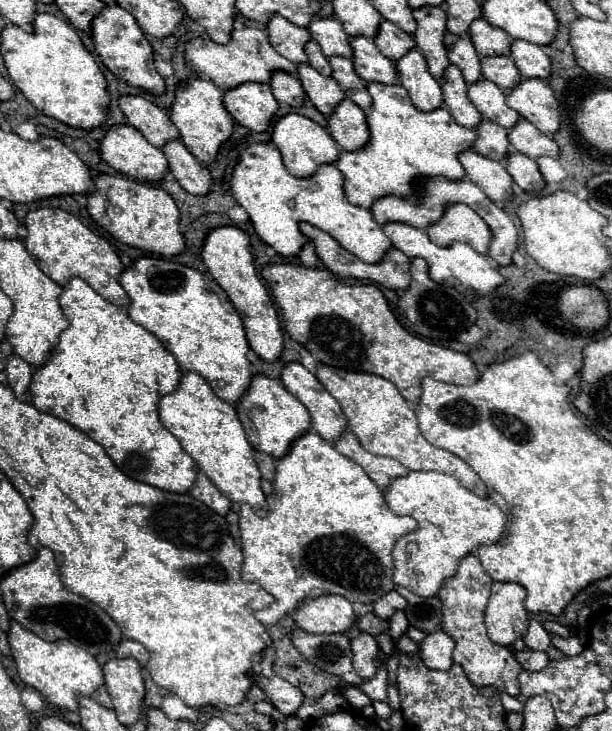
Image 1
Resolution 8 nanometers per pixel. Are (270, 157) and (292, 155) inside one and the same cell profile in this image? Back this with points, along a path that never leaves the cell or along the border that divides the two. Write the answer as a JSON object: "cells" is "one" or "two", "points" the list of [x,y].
{"cells":"two","points":[[270,142],[274,143],[274,146],[280,151],[286,170],[292,176],[297,176],[298,178],[312,176],[322,164],[334,163]]}

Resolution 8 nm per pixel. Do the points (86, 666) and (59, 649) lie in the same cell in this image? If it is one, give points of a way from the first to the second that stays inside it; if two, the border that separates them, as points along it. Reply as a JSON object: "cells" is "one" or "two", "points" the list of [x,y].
{"cells":"one","points":[[85,667]]}

